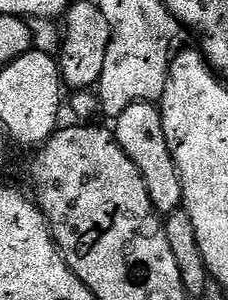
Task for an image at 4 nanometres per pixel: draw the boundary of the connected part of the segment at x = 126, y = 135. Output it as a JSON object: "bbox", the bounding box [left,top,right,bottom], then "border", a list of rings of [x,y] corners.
{"bbox":[114,101,184,215],"border":[[[139,101],[122,115],[114,118],[114,132],[116,141],[126,151],[126,155],[142,171],[142,179],[146,179],[146,191],[150,191],[150,203],[161,215],[172,213],[184,204],[184,192],[182,191],[182,179],[176,166],[176,158],[170,151],[166,131],[164,130],[164,114],[151,101]]]}

